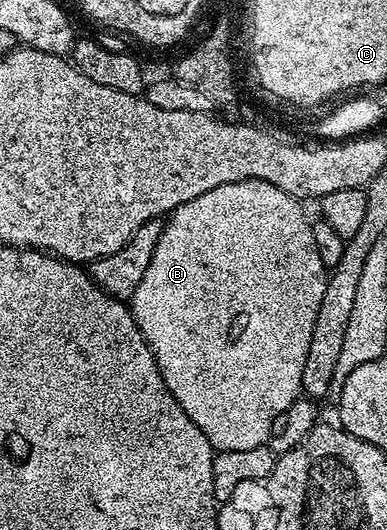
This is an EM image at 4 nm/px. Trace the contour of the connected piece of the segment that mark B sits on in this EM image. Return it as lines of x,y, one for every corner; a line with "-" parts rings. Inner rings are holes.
256,178
238,180
230,184
222,184
220,189
202,192
202,196
194,196
186,204
172,211
165,221
164,231
154,248
154,256
150,260
150,268
146,268
146,276
134,288
130,299
130,309
148,347
154,352
154,360
158,364
158,372
162,372
162,380
166,388
178,400
182,412
202,428
202,436
210,440
213,451
229,450
242,452
245,448
258,448
267,443
272,435
272,421
290,404
301,397
300,381
302,380
302,364
306,364
306,352
310,348
310,332
314,332
314,316
318,316
318,304
322,304
322,292
326,292
329,271
324,268
318,256
317,245
311,231
312,222
306,215
300,214
301,199
276,190
274,184
259,182

